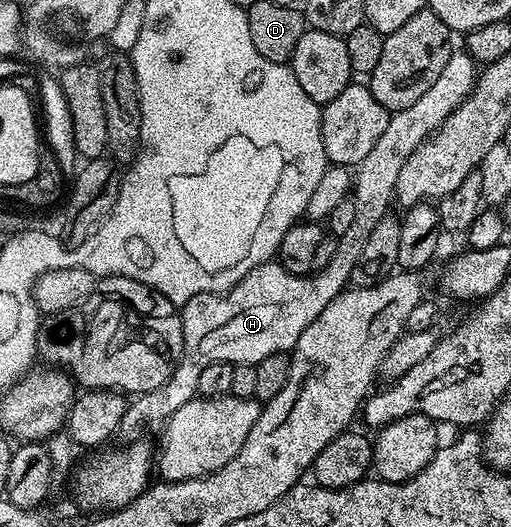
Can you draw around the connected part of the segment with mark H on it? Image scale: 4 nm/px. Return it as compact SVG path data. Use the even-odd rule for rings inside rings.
M466 51L452 52L449 63L445 63L441 75L437 75L437 80L433 82L433 87L429 87L429 91L425 91L425 95L421 95L421 99L417 99L417 103L413 103L413 107L405 107L388 116L387 126L381 139L377 139L373 151L369 151L369 155L365 155L365 159L361 159L361 163L354 170L353 196L350 198L353 203L353 224L345 231L343 237L338 238L336 254L333 255L333 259L329 259L329 263L324 269L302 277L285 271L285 267L281 267L278 263L259 265L253 271L249 271L245 275L245 279L241 279L227 292L202 293L189 299L181 306L183 354L179 365L164 385L148 393L138 394L128 404L125 415L119 424L119 433L122 436L127 436L127 439L142 438L144 436L143 428L146 425L151 425L154 421L166 422L167 418L173 416L177 411L177 407L185 407L185 403L194 401L199 391L197 379L201 379L201 371L205 367L209 367L209 363L229 361L234 366L255 366L258 361L265 359L265 355L290 354L297 339L301 339L301 331L305 331L305 327L309 327L309 323L313 323L313 319L317 319L317 315L321 315L321 311L325 311L325 307L329 307L329 303L333 303L333 299L338 293L342 293L344 289L348 288L350 281L347 280L350 279L351 272L360 268L362 252L365 251L369 235L377 227L379 220L388 216L390 209L387 208L395 201L397 175L401 171L401 167L405 167L405 159L409 159L409 155L413 155L413 151L417 151L420 143L426 141L431 134L436 133L441 127L441 123L445 123L445 119L449 119L451 112L473 91L476 80L477 62L475 58Z

